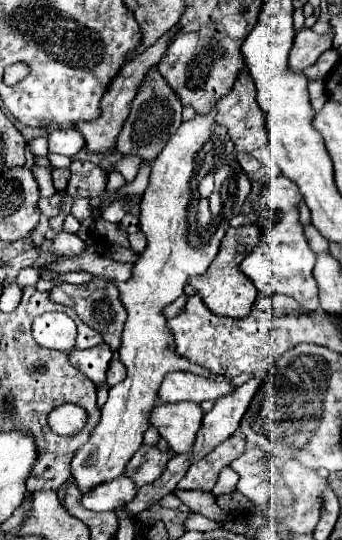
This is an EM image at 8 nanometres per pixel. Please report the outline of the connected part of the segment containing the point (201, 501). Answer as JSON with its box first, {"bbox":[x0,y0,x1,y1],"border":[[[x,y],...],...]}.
{"bbox":[175,491,225,523],"border":[[[175,491],[175,495],[193,511],[199,513],[203,517],[209,517],[211,521],[221,523],[225,519],[225,511],[219,509],[219,505],[215,503],[215,495],[213,493],[205,493],[205,491]]]}

